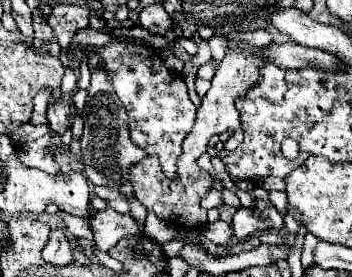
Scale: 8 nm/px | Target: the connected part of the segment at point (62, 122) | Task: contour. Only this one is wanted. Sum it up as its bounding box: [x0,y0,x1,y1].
[47,98,69,136]

